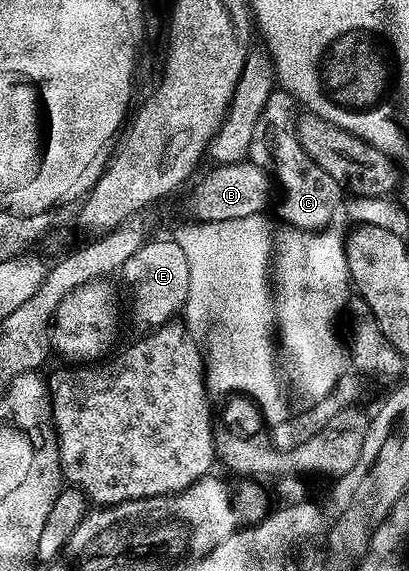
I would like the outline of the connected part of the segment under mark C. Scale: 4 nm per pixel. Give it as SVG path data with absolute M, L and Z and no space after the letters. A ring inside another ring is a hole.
M277 88L270 93L268 103L262 109L262 117L257 121L254 131L252 131L252 141L249 143L247 160L254 166L270 174L275 184L282 188L282 198L277 198L276 209L278 205L277 216L293 229L322 230L333 217L334 209L337 208L344 197L342 186L336 183L323 168L316 167L314 161L306 159L305 153L299 145L296 134L295 115L296 102L289 92L283 88Z

